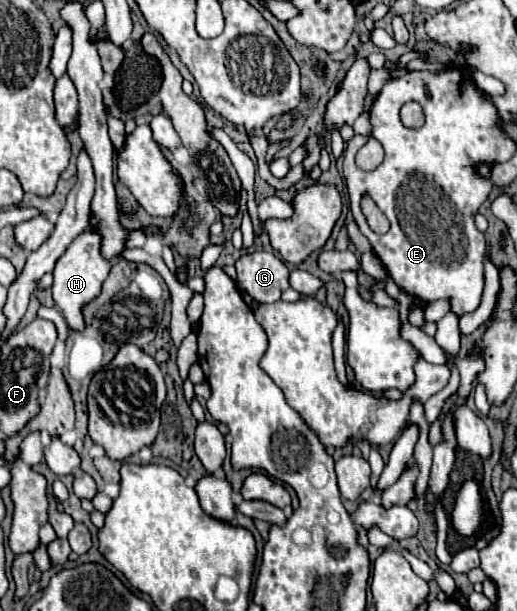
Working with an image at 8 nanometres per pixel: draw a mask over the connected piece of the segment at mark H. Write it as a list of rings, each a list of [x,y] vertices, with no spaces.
[[[83,232],[73,240],[73,244],[65,250],[65,256],[57,260],[57,266],[53,270],[53,302],[63,310],[63,316],[67,320],[67,326],[71,330],[83,330],[85,320],[83,320],[83,308],[101,294],[101,284],[107,278],[111,264],[101,256],[99,252],[101,240],[97,240],[95,232]]]

